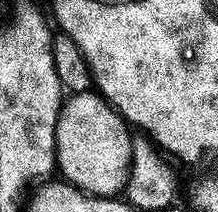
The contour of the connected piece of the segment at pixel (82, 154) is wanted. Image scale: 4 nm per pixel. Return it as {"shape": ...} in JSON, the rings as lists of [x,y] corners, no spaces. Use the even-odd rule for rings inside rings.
{"shape":[[[90,92],[88,94],[72,95],[72,97],[62,105],[61,114],[57,118],[55,140],[57,141],[57,170],[59,171],[60,177],[68,182],[70,186],[75,186],[78,190],[94,196],[113,196],[118,192],[124,191],[125,183],[129,181],[129,167],[133,165],[133,144],[135,138],[134,135],[131,136],[129,133],[131,133],[129,123],[126,122],[125,119],[122,118],[121,115],[101,97],[100,93]]]}

